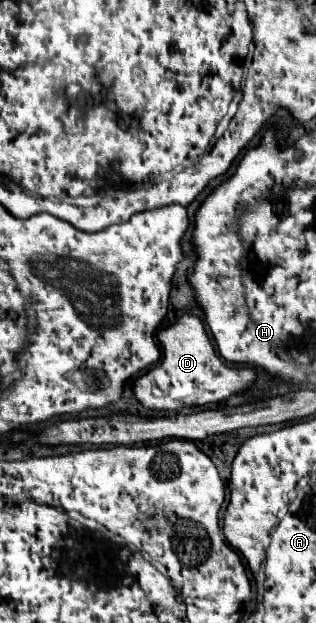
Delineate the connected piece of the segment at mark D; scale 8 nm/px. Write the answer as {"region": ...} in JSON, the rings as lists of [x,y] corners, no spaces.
{"region":[[[182,316],[172,326],[158,332],[158,340],[164,348],[162,362],[148,374],[140,376],[134,384],[136,398],[146,408],[176,410],[184,406],[202,406],[208,402],[228,400],[232,394],[244,392],[254,380],[252,368],[232,368],[212,348],[202,322],[196,316]]]}

